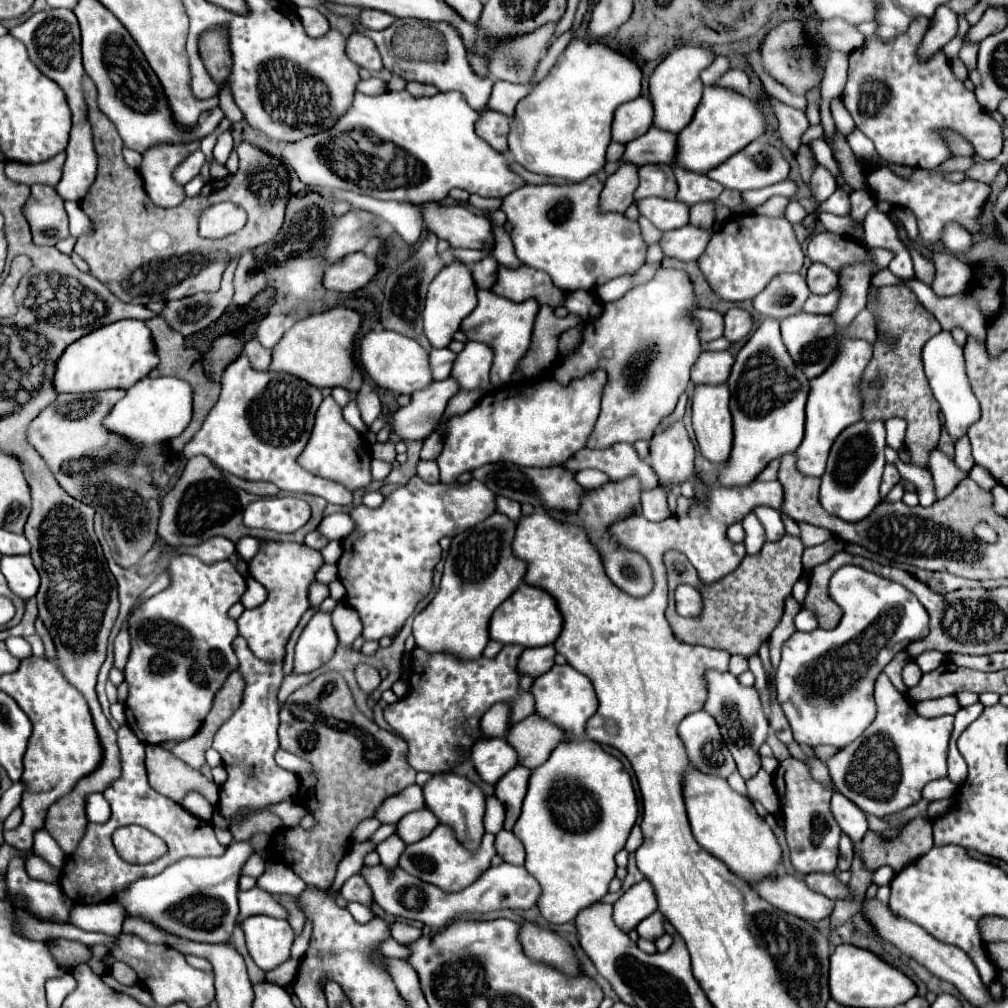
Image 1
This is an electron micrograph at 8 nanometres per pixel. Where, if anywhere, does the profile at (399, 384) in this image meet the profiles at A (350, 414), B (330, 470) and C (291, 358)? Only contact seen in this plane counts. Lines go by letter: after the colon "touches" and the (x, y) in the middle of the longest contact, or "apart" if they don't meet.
A: apart
B: apart
C: touches (359, 364)

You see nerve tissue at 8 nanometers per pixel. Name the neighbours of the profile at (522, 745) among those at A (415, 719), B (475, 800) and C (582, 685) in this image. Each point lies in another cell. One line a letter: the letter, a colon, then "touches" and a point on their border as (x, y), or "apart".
A: touches (521, 720)
B: apart
C: touches (553, 722)

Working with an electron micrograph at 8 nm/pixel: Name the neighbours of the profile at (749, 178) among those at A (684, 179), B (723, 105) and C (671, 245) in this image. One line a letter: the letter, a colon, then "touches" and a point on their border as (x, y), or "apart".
A: touches (715, 181)
B: touches (734, 153)
C: apart

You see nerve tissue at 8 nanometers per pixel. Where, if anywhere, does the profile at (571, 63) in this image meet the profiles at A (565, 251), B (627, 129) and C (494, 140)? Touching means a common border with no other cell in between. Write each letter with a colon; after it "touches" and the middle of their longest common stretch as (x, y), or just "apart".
A: touches (581, 180)
B: touches (614, 114)
C: touches (507, 136)

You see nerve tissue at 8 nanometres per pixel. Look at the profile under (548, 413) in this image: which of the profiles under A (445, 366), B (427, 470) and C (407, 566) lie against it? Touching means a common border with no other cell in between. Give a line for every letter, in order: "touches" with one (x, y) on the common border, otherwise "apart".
A: apart
B: touches (438, 470)
C: touches (447, 483)

